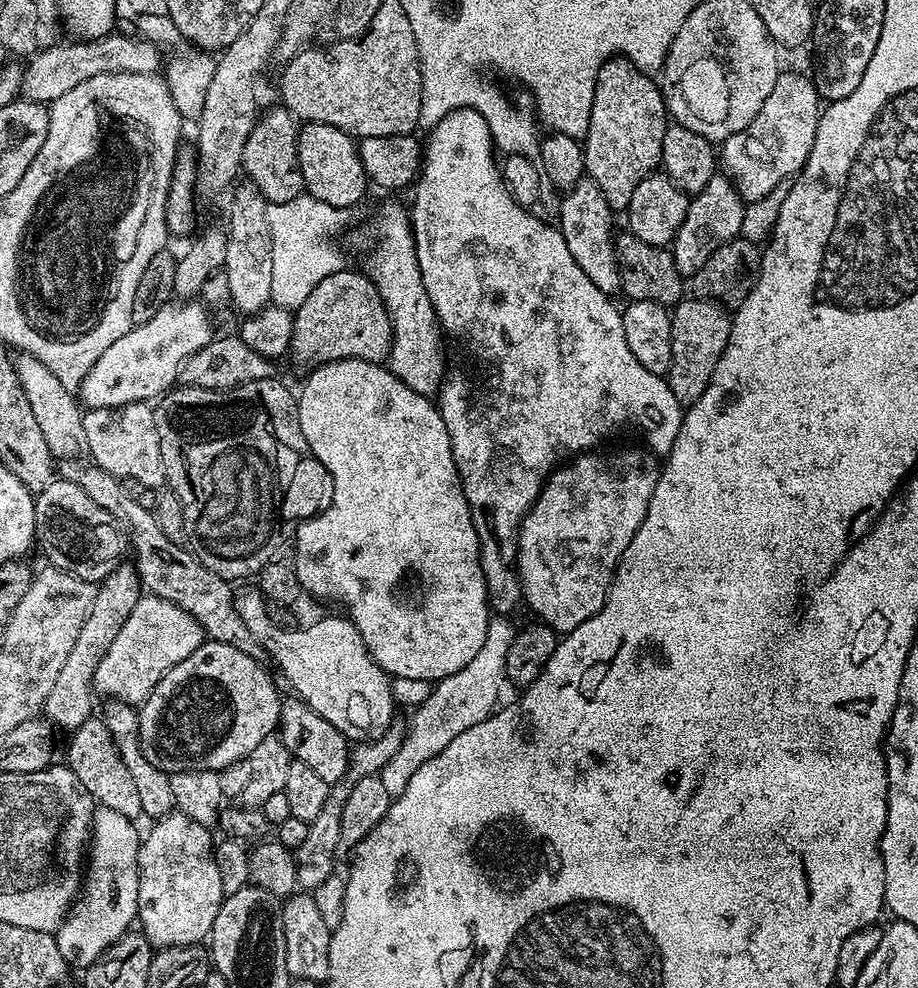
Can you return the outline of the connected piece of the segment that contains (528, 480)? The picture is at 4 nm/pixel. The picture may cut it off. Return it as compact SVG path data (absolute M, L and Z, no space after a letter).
M455 108L446 118L442 118L427 133L428 144L422 148L422 163L420 175L414 181L416 193L412 196L410 206L410 219L412 221L412 236L416 239L416 253L418 266L422 270L422 282L426 286L426 294L430 294L430 302L436 311L445 337L453 336L464 347L464 352L476 363L476 377L471 380L462 369L456 368L447 373L438 393L438 407L442 422L446 422L446 430L450 434L450 446L456 468L460 472L460 482L464 485L464 493L472 511L472 521L480 539L480 565L484 570L484 581L488 587L488 598L491 607L497 613L508 614L512 604L520 604L522 593L520 581L513 565L504 557L500 548L515 549L516 534L520 530L520 523L524 520L532 504L540 497L544 482L556 471L561 462L583 454L589 450L599 449L603 440L611 438L615 432L641 432L644 435L643 443L657 457L667 456L674 446L674 438L678 438L680 424L684 421L684 412L678 398L670 390L667 379L658 374L650 374L634 354L630 354L630 346L626 346L626 334L622 330L622 312L612 305L613 301L586 274L582 274L582 266L574 262L574 254L570 254L570 246L566 246L566 238L562 238L559 227L543 224L535 215L535 211L523 208L510 194L508 184L502 175L499 163L492 161L492 148L494 141L490 134L490 126L482 114L473 108Z

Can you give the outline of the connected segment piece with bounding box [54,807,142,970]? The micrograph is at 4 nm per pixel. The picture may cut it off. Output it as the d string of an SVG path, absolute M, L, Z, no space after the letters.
M97 807L92 814L92 830L90 833L90 847L86 852L86 871L82 876L82 887L78 899L68 910L67 916L56 929L54 935L58 942L58 950L62 950L62 958L73 969L83 970L89 968L95 960L99 960L118 938L133 927L137 919L138 910L138 882L140 881L140 846L141 833L136 833L136 828L131 819L118 810Z

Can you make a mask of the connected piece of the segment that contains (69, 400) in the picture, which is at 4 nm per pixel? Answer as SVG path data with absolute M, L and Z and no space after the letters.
M20 352L15 357L14 367L18 374L18 382L26 394L26 402L30 402L30 411L38 421L42 430L42 438L46 438L46 446L53 457L75 457L87 453L86 433L82 427L82 408L74 395L73 389L62 386L58 378L38 358Z

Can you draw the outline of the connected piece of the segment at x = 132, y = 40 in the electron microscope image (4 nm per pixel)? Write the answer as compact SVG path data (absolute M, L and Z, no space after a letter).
M111 33L101 40L73 41L43 47L23 67L20 96L30 104L53 104L56 100L86 80L99 79L102 74L122 73L122 76L141 76L155 73L162 64L160 48L143 38Z

